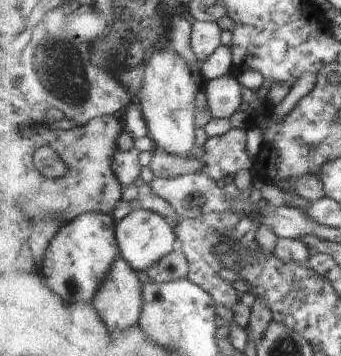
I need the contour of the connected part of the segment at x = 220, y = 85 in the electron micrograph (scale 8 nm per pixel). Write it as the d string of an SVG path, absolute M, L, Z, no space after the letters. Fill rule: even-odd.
M223 76L205 84L213 117L231 119L243 109L243 85L235 77Z

